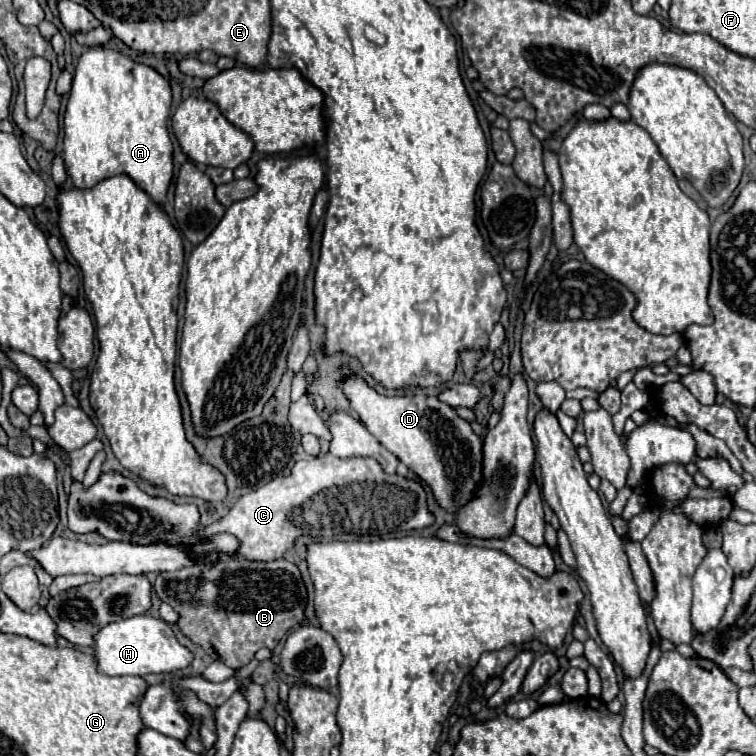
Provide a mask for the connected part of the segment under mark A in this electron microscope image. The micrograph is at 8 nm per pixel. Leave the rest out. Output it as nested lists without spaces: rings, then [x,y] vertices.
[[[96,46],[84,52],[76,64],[74,80],[64,112],[64,164],[76,188],[96,186],[100,180],[128,174],[142,190],[146,190],[154,202],[164,202],[166,190],[172,180],[172,142],[168,136],[172,92],[168,80],[154,68],[134,62],[128,56]]]

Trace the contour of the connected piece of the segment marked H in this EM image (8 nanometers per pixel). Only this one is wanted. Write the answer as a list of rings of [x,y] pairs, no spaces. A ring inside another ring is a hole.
[[[150,614],[132,616],[122,622],[104,626],[94,636],[94,650],[98,658],[98,672],[106,676],[146,676],[146,674],[170,674],[184,670],[192,664],[194,654],[182,646],[170,624]]]

